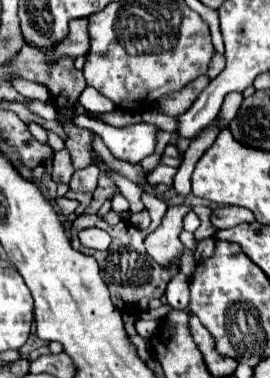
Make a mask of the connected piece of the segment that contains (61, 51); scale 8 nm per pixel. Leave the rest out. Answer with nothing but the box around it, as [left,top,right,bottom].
[39,19,89,61]

